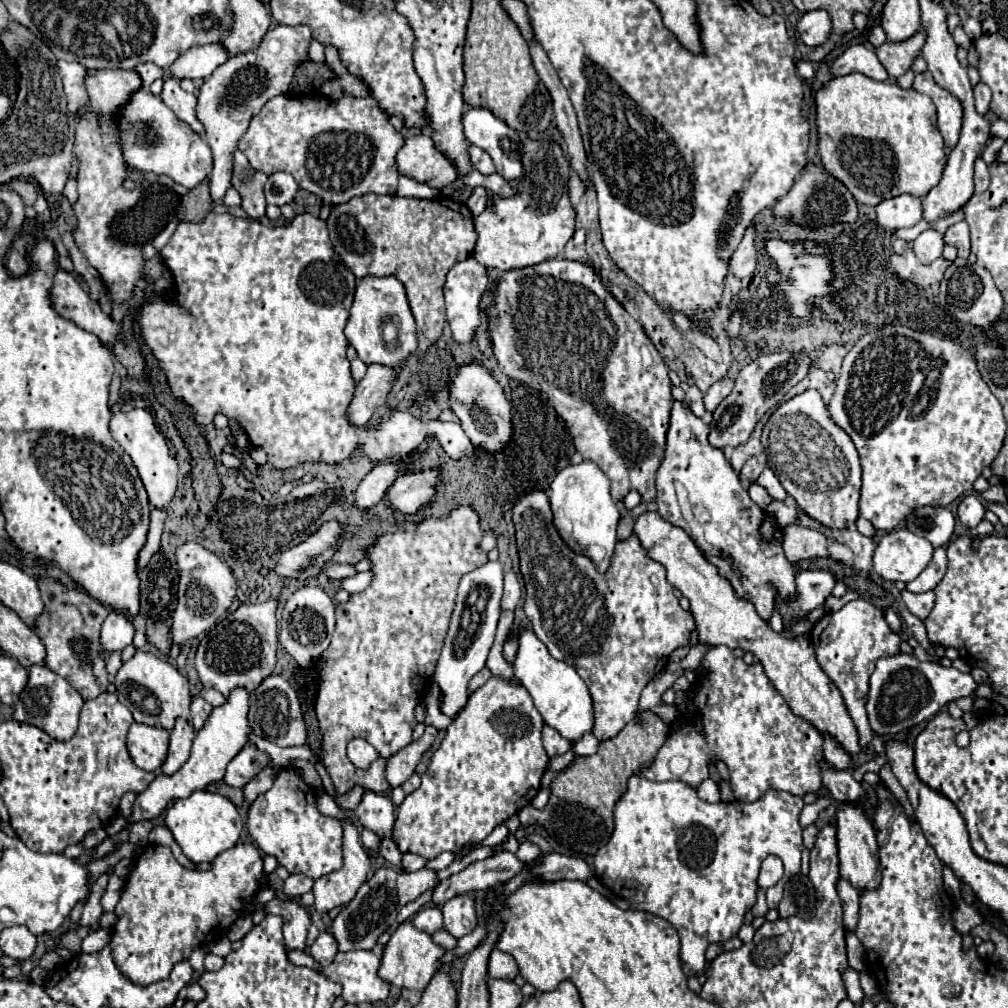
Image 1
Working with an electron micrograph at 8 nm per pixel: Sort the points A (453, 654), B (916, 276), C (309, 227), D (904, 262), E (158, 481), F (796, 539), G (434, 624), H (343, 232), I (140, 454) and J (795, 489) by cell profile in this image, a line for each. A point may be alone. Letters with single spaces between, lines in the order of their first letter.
A
B D
C
E I
F
G
H
J

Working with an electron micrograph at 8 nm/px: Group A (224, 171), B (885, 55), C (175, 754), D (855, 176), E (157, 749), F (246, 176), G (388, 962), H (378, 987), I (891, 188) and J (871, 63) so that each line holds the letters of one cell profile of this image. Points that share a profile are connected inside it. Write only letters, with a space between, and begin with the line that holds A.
A
B
C
D I
E
F
G
H
J

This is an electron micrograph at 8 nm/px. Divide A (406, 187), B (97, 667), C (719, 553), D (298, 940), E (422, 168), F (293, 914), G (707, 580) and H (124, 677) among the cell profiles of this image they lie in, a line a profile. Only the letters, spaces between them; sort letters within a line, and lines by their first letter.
A
B
C
D F
E
G
H

